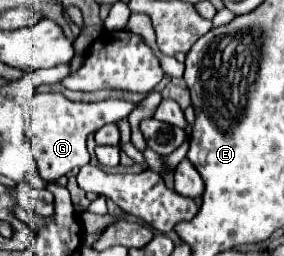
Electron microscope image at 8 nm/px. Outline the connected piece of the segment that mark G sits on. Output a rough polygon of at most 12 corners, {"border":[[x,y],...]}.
{"border":[[36,93],[24,105],[44,181],[90,161],[86,137],[134,103]]}

